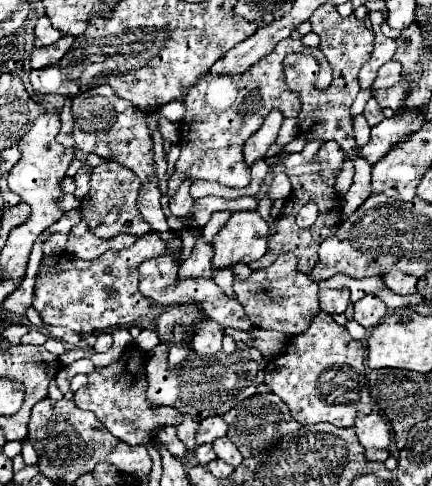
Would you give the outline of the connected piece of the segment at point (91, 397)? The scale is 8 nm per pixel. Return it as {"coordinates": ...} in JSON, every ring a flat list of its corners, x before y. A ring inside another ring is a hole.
{"coordinates":[[134,345,126,347,126,351,114,363,110,363,108,367,96,367,92,373,88,373,88,383,74,393,76,407,92,411,106,425,106,429,110,429,112,435,116,435,128,445,146,445,152,441,156,429,172,425,178,429,180,441,192,451,196,447,194,435,196,435,198,419,190,415,182,415,174,407,152,407,148,403,146,399,148,379,142,373,146,361,148,361,146,351]]}

